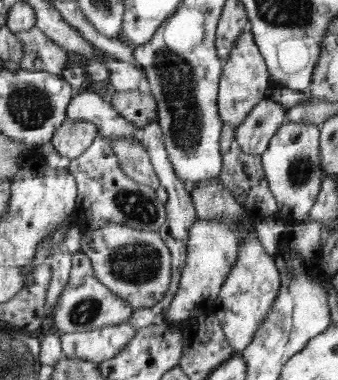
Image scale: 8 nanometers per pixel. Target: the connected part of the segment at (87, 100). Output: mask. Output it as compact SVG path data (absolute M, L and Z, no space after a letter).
M82 91L70 101L67 117L86 120L97 125L103 136L112 139L141 138L141 129L134 122L122 117L111 102L104 101L98 93Z

